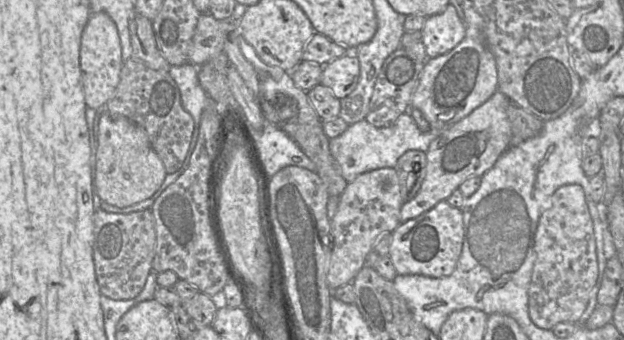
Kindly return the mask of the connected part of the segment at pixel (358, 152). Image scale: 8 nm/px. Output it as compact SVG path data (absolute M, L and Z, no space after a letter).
M406 112L387 128L377 128L366 120L349 125L342 135L330 139L329 148L341 167L343 178L349 184L363 173L381 168L396 168L399 158L409 150L427 153L430 143L440 132L437 129L420 131L412 116Z

